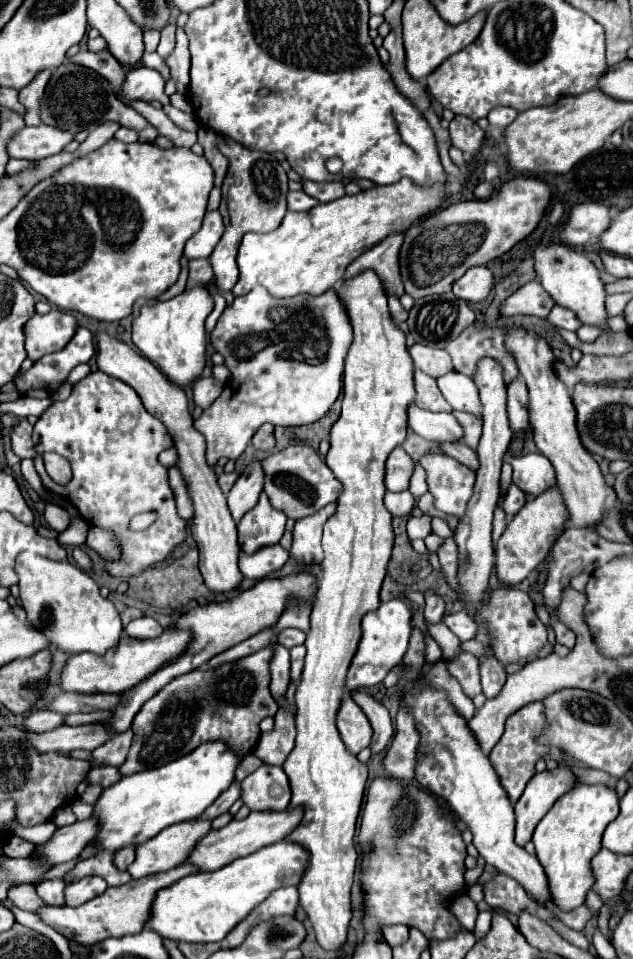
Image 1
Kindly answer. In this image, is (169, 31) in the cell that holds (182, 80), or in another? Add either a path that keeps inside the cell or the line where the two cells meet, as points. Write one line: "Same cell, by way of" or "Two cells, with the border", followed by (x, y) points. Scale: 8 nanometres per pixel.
Two cells, with the border (165, 59), (168, 56), (170, 56), (170, 54), (172, 54), (172, 52), (174, 51), (176, 45), (177, 26)

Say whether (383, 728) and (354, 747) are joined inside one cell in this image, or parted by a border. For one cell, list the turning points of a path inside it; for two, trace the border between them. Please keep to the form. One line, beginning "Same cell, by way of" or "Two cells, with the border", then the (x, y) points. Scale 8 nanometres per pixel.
Two cells, with the border (352, 696), (372, 725), (373, 736), (370, 747)

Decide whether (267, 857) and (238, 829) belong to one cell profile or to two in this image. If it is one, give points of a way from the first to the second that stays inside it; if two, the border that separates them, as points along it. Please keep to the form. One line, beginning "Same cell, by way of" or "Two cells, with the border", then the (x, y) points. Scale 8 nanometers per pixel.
Two cells, with the border (198, 870), (207, 873), (219, 870), (238, 858), (249, 856), (266, 846), (271, 846), (276, 844), (276, 842), (287, 839)

